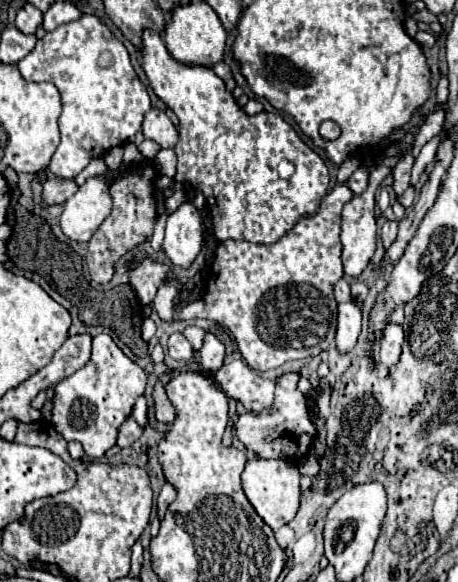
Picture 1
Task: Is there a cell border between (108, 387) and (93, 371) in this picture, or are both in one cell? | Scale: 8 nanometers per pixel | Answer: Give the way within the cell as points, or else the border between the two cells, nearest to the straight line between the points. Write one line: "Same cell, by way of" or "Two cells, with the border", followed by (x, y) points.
Same cell, by way of (102, 388), (92, 393)

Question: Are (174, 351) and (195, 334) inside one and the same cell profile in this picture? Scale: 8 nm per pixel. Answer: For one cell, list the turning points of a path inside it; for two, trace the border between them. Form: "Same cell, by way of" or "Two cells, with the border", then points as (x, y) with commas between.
Two cells, with the border (183, 333), (183, 335), (187, 338), (187, 341), (191, 343), (193, 349), (197, 353)

